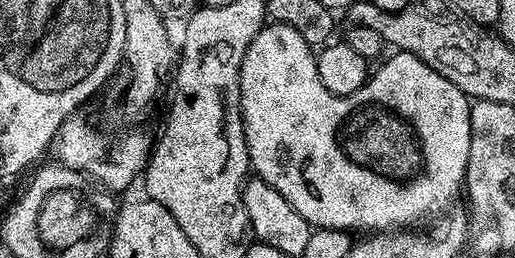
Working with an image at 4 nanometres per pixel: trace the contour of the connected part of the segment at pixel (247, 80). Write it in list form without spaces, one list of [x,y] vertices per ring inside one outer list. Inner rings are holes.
[[[269,22],[264,28],[255,34],[251,46],[247,46],[247,54],[243,54],[241,66],[241,121],[245,127],[245,141],[249,151],[249,162],[252,171],[263,181],[271,185],[287,202],[291,202],[294,210],[302,216],[314,229],[333,228],[344,234],[361,232],[357,234],[384,234],[390,230],[409,230],[413,224],[421,224],[424,220],[432,221],[442,214],[448,213],[454,207],[453,199],[457,192],[462,191],[467,170],[467,154],[471,154],[471,114],[469,106],[470,97],[459,90],[443,74],[431,70],[427,62],[415,58],[410,52],[392,53],[393,57],[374,71],[369,79],[359,90],[355,90],[346,96],[336,96],[323,86],[323,82],[317,73],[317,57],[314,49],[310,47],[304,38],[291,25]]]

